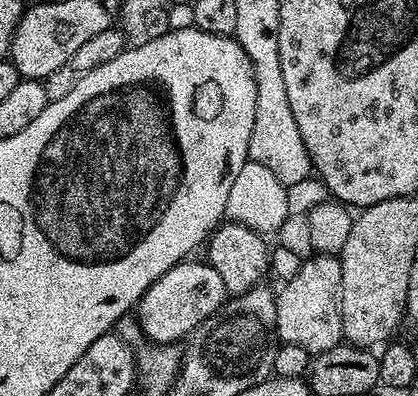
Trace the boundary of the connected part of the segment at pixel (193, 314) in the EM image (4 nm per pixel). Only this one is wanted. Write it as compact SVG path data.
M186 260L161 276L146 291L137 305L141 332L150 343L172 344L190 335L201 322L214 316L229 298L221 274L213 270L210 263Z

